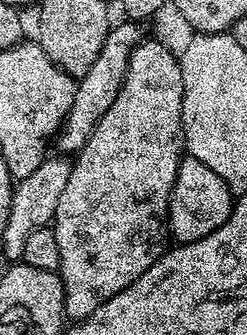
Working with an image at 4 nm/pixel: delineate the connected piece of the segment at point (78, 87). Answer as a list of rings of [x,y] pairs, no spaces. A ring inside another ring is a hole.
[[[124,19],[123,24],[116,23],[107,32],[105,46],[101,46],[101,54],[97,54],[97,59],[93,61],[93,66],[85,75],[78,77],[73,94],[73,106],[69,106],[67,117],[61,127],[57,137],[58,151],[63,154],[77,154],[89,142],[89,134],[101,122],[105,110],[113,106],[117,94],[121,94],[121,86],[125,82],[125,74],[129,70],[131,55],[137,45],[145,39],[142,23]]]

